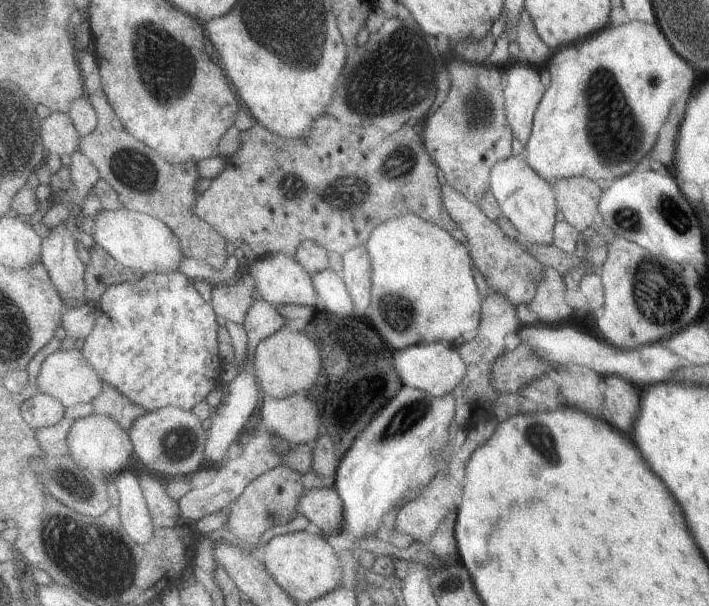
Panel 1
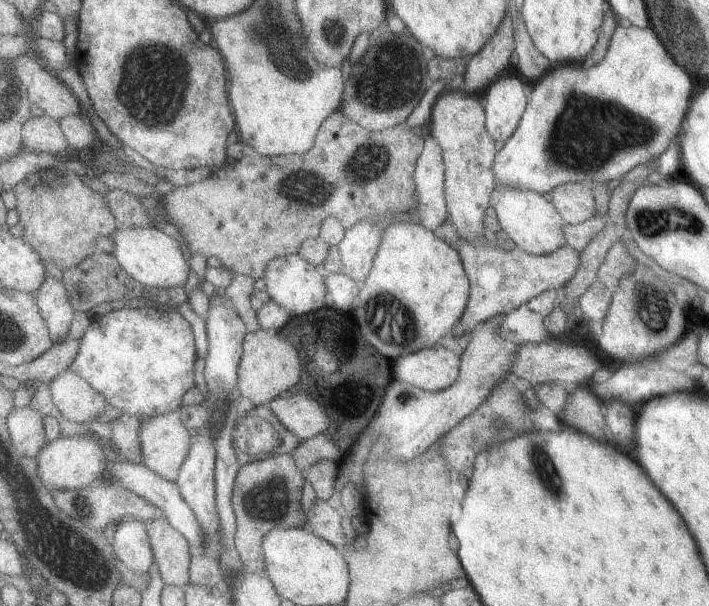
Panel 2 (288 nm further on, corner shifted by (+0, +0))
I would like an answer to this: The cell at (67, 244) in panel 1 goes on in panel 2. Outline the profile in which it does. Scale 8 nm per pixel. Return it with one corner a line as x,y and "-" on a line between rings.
49,272
47,282
37,292
35,298
43,318
49,324
53,344
63,344
63,338
67,338
77,314
69,298
67,284
63,282
63,278
57,278
55,274

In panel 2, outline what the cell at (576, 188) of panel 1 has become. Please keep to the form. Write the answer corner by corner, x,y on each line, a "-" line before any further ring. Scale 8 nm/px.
563,184
555,188
553,204
559,210
559,214
563,214
563,220
573,226
597,218
595,188
587,184

